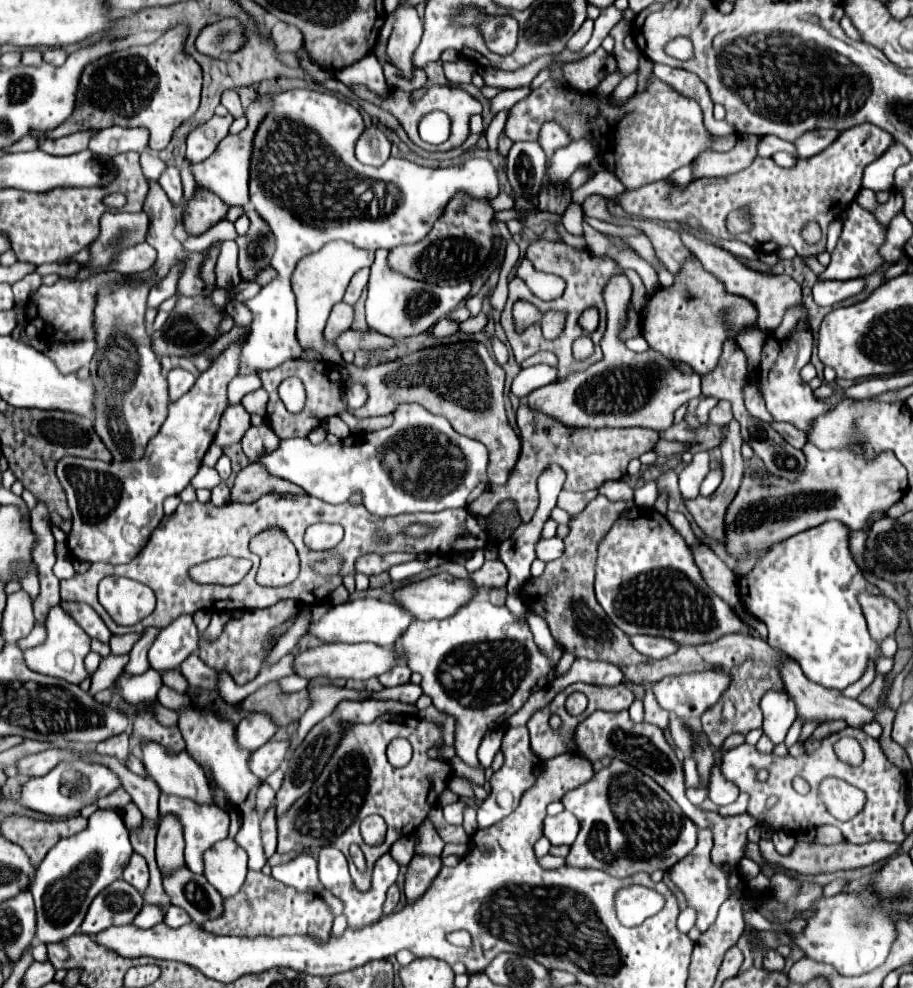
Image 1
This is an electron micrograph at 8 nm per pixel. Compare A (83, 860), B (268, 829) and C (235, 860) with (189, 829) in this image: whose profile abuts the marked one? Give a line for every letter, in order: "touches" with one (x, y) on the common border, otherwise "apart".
A: apart
B: apart
C: touches (209, 849)

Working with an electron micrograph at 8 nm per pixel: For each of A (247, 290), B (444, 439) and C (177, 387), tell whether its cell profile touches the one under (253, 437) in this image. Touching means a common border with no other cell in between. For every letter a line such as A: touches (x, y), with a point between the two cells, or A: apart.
A: apart
B: touches (268, 451)
C: apart

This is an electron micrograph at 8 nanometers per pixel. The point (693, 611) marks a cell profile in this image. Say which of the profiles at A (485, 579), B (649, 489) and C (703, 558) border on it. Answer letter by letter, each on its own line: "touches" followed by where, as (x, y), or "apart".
A: apart
B: touches (643, 506)
C: touches (708, 584)

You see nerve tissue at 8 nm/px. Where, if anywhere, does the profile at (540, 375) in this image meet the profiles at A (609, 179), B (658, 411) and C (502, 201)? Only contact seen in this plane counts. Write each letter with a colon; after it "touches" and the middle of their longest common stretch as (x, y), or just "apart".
A: apart
B: touches (540, 387)
C: apart

